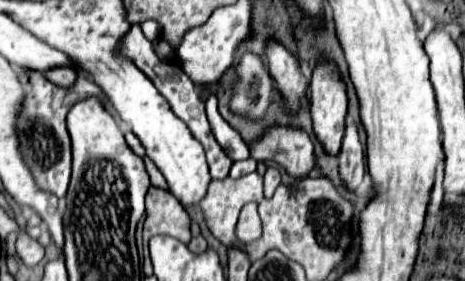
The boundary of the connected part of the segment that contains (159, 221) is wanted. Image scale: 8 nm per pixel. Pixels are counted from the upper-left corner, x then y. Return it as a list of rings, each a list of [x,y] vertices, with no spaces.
[[[151,185],[145,197],[145,207],[147,207],[147,217],[143,225],[145,247],[147,247],[147,241],[159,233],[167,233],[181,243],[191,241],[191,229],[189,229],[191,219],[185,207],[171,195],[171,191]]]

